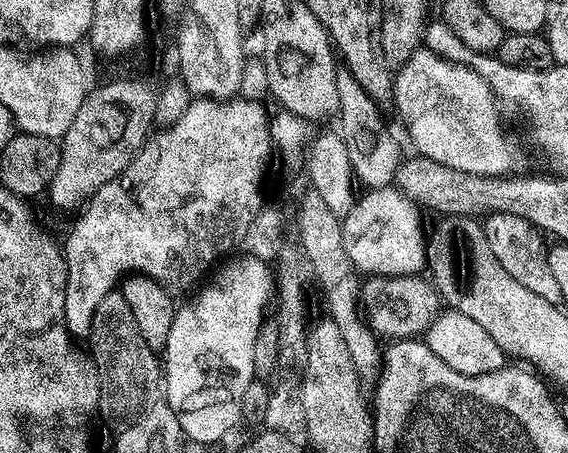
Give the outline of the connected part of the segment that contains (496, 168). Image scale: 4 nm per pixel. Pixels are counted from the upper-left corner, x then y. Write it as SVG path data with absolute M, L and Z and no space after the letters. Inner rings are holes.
M419 49L403 67L399 68L397 75L392 89L394 103L417 154L476 176L503 178L517 172L514 170L522 163L522 149L504 130L498 105L499 98L480 74L475 73L466 64L454 63L436 52Z

